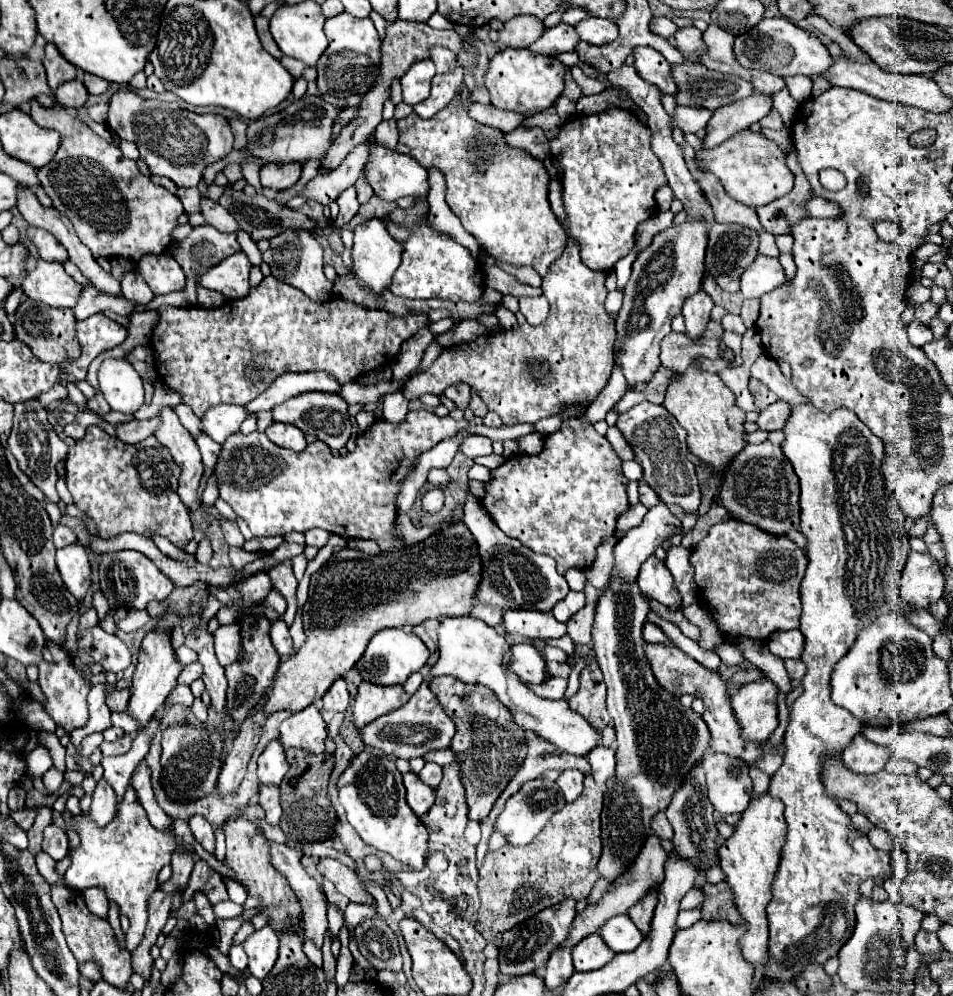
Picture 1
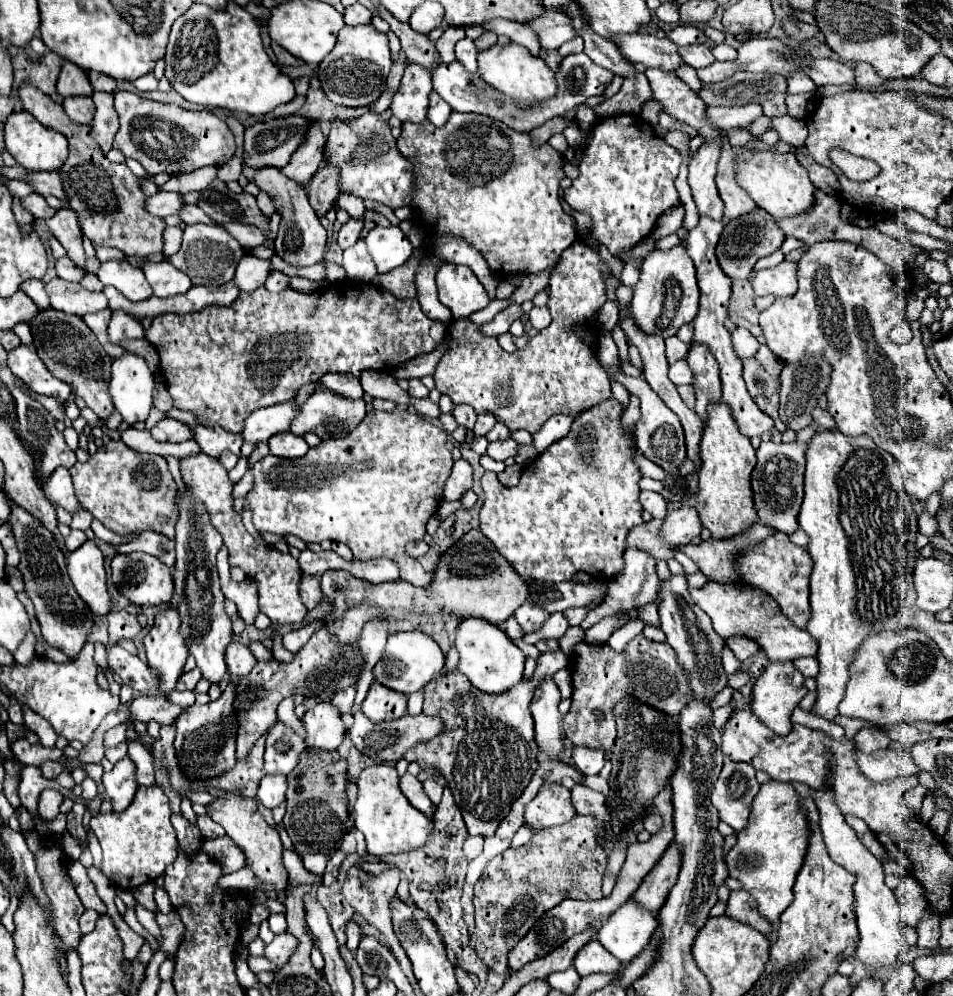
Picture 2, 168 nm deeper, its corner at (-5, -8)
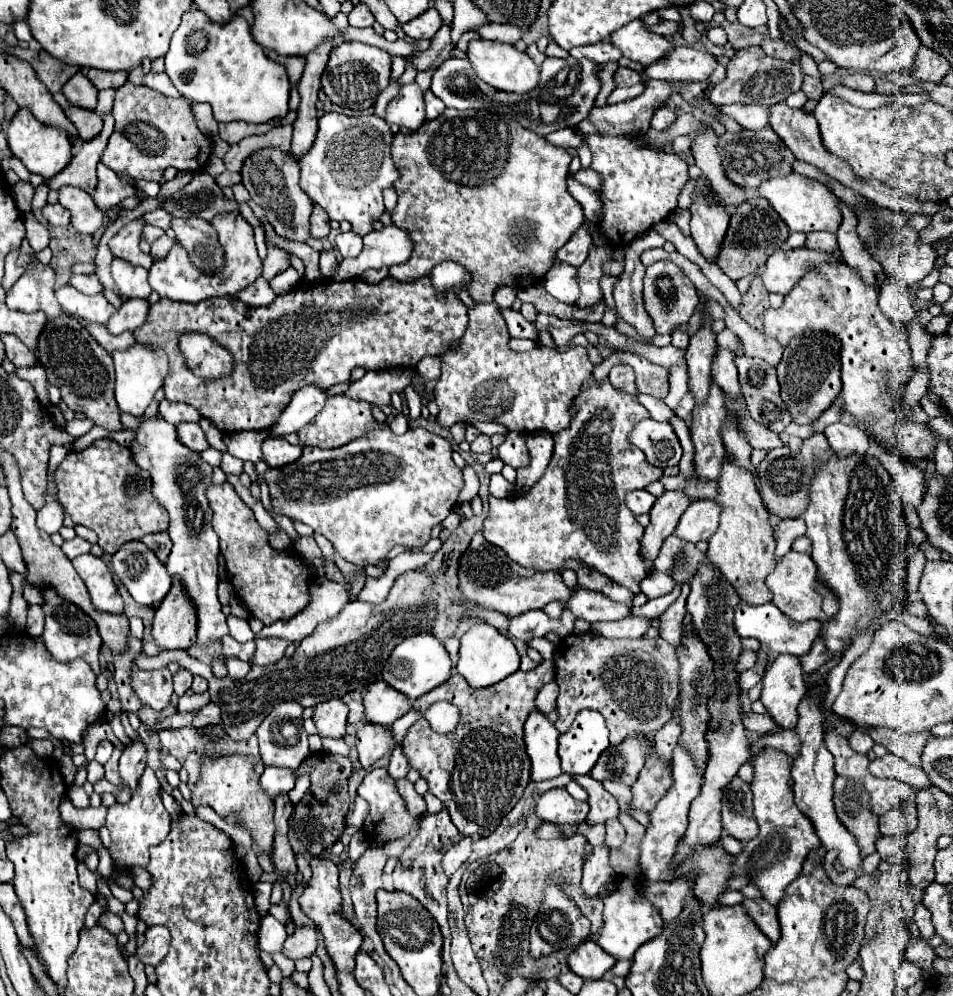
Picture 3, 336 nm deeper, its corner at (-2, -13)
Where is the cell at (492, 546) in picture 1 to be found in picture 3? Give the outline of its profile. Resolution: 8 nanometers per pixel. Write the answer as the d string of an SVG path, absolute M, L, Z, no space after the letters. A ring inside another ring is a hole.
M577 589L567 601L567 605L579 619L585 619L589 623L617 621L617 619L625 619L631 615L631 609L627 605L615 603L609 597L597 591L589 591L589 589Z

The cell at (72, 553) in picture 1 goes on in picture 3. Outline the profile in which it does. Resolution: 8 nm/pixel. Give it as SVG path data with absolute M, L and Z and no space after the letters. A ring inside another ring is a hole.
M85 553L73 559L73 567L89 589L89 595L99 611L111 614L123 613L123 599L113 583L109 567L95 555Z

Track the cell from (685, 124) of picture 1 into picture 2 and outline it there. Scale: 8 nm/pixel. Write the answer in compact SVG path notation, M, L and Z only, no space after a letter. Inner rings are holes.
M746 104L734 108L710 108L706 112L708 112L706 118L710 126L720 130L730 130L730 128L746 128L748 124L752 124L756 118L762 116L762 106Z

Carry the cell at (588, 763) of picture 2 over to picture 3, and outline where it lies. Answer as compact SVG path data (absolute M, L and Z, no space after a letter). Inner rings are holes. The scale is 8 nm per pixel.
M581 711L569 731L559 737L561 769L569 775L587 775L609 745L605 719L597 711Z

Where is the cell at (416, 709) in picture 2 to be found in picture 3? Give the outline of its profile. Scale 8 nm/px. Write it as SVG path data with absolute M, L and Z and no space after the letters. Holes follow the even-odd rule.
M411 709L407 715L403 715L401 719L397 719L393 725L391 725L391 731L395 731L395 739L399 739L399 743L403 741L403 737L407 735L409 727L419 719L419 713L415 709Z

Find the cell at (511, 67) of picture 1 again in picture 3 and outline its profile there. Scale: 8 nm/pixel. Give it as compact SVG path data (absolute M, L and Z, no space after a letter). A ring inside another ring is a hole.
M471 39L467 47L467 59L471 61L475 73L479 79L483 79L487 85L509 91L509 93L529 93L539 83L539 67L531 61L527 53L517 51L509 43L501 41L487 41L487 39Z

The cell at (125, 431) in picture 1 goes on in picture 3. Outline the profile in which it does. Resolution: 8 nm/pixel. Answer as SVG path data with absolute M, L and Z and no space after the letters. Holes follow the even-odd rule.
M179 423L177 425L177 433L183 445L187 445L193 451L205 451L209 447L203 429L199 427L199 423Z

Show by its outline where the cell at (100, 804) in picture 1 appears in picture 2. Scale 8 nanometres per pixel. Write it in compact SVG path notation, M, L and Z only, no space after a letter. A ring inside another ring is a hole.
M126 756L124 760L120 760L112 768L112 772L104 772L102 784L106 788L104 796L112 804L112 812L126 810L138 790L138 784L134 778L134 764L130 762L130 758Z

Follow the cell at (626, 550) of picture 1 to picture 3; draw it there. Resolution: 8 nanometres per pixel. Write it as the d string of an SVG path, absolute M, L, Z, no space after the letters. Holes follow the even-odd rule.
M693 501L683 513L675 535L683 541L697 543L707 541L719 527L719 505L713 501Z

